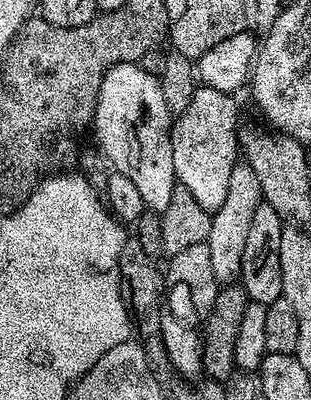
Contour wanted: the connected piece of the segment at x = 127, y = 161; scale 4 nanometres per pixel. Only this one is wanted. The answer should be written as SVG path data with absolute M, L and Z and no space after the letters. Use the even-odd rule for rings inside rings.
M120 62L104 73L104 79L96 101L94 131L100 141L100 150L112 161L115 173L134 180L142 195L145 207L152 212L162 212L170 204L170 196L177 186L174 172L174 152L172 151L172 124L174 115L166 108L166 96L160 87L160 79L155 73L143 70L143 65L135 62Z

